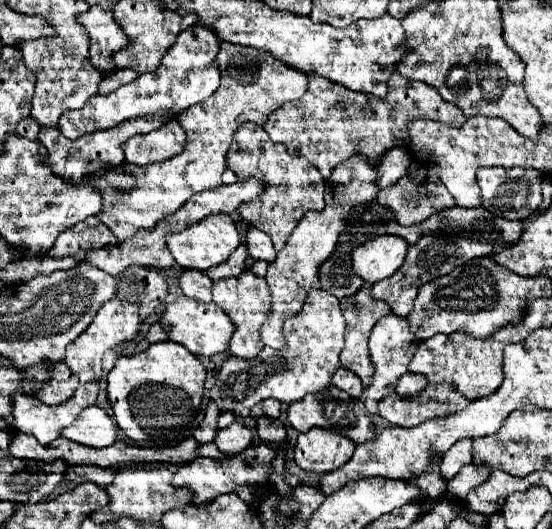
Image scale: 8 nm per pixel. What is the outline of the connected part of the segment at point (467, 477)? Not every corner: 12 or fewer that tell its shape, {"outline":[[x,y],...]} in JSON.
{"outline":[[462,467],[448,483],[452,495],[464,499],[470,489],[486,483],[486,467]]}

